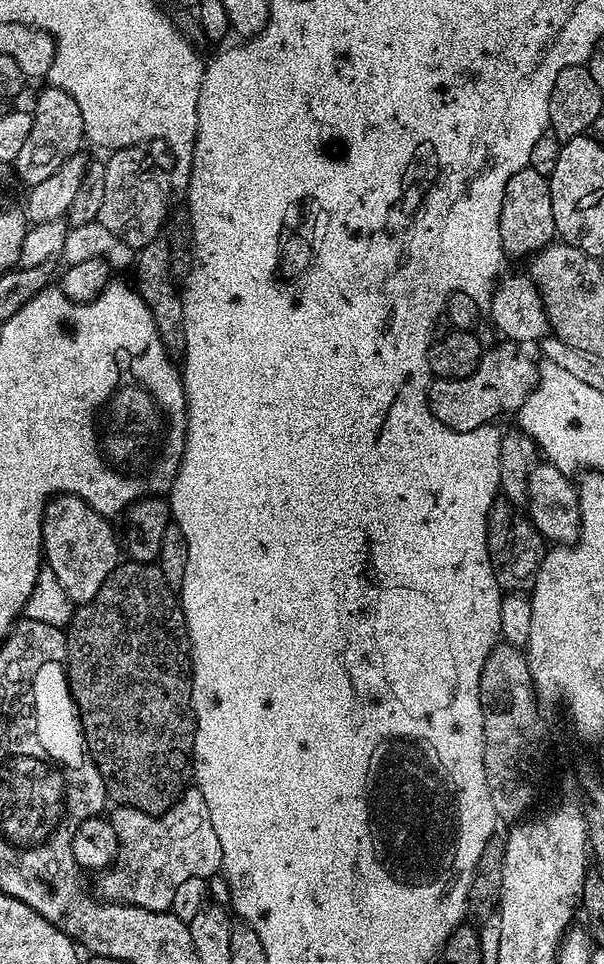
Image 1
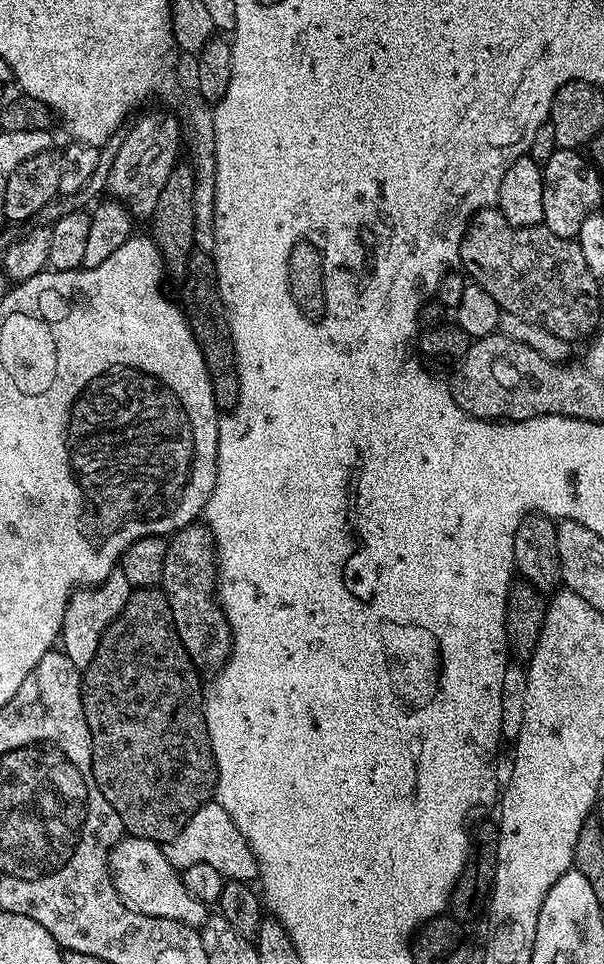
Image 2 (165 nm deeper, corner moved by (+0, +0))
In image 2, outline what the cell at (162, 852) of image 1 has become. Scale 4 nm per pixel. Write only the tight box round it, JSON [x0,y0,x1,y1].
[166,802,258,882]

